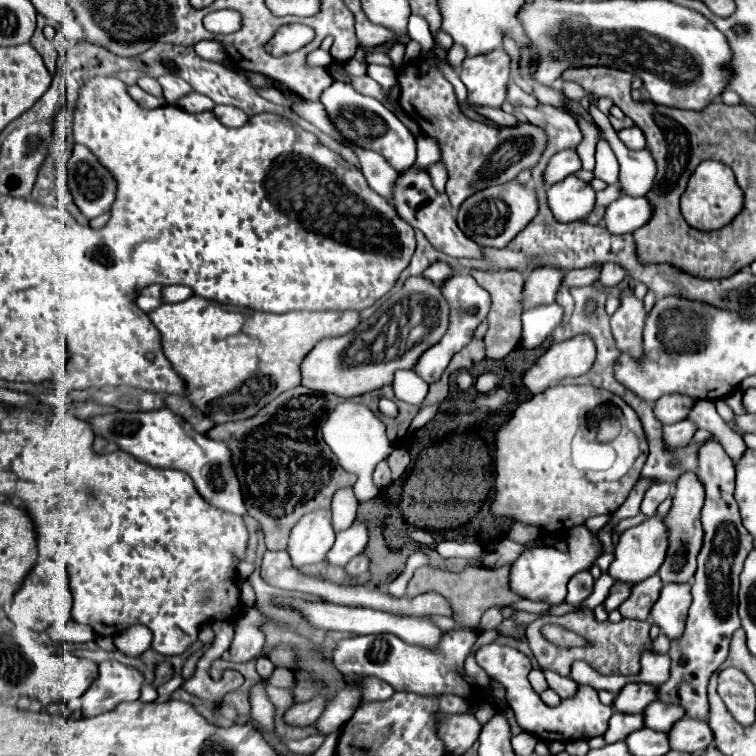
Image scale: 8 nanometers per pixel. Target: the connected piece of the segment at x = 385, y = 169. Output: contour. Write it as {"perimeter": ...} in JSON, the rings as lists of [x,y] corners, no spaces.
{"perimeter":[[[352,147],[358,153],[360,165],[362,165],[362,173],[368,181],[368,185],[382,195],[384,199],[388,199],[388,203],[392,203],[392,189],[390,183],[396,183],[398,173],[386,163],[386,159],[382,159],[380,155],[372,153],[372,151],[362,151],[358,147]]]}

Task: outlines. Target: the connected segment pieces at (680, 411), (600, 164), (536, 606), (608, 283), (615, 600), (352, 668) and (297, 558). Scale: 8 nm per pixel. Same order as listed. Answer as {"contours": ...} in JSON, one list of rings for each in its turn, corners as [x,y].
{"contours":[[[[664,395],[654,403],[652,411],[656,413],[656,419],[662,425],[668,425],[668,423],[682,421],[688,415],[688,409],[692,407],[692,403],[694,399],[686,395]]],[[[600,139],[600,143],[596,145],[594,177],[606,181],[608,185],[614,185],[618,181],[618,161],[616,161],[616,155],[610,149],[608,141],[604,141],[604,139]]],[[[521,599],[518,603],[515,603],[511,606],[513,609],[526,611],[529,613],[540,614],[540,611],[544,611],[544,609],[550,609],[551,606],[546,603],[536,603],[531,602],[526,599]]],[[[606,263],[606,265],[600,269],[598,281],[600,281],[600,285],[604,285],[604,287],[616,287],[624,277],[626,277],[626,273],[624,273],[622,267],[618,267],[618,265],[614,265],[614,263]]],[[[614,583],[614,585],[612,585],[610,595],[608,595],[606,601],[604,601],[604,607],[606,607],[608,613],[614,611],[614,609],[618,609],[618,605],[630,595],[630,587],[632,587],[632,585],[628,585],[628,583]]],[[[450,629],[442,631],[440,643],[430,651],[424,647],[408,645],[396,635],[354,635],[344,637],[332,651],[334,667],[344,675],[366,675],[378,677],[394,687],[394,691],[410,691],[420,695],[456,693],[464,699],[478,699],[478,693],[464,679],[464,659],[472,653],[478,633],[472,629]]],[[[312,511],[304,515],[290,533],[288,555],[294,567],[314,565],[326,559],[334,543],[334,529],[330,523],[330,511]]]]}

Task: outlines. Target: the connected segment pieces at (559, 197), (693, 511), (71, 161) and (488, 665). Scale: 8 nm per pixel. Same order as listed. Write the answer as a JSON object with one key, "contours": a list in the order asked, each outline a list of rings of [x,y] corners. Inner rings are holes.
{"contours":[[[[568,175],[568,179],[548,187],[548,207],[556,221],[584,221],[594,207],[594,189],[590,183]]],[[[692,471],[682,473],[676,481],[676,489],[672,495],[672,507],[664,515],[664,527],[668,531],[668,551],[666,551],[664,563],[658,571],[658,575],[664,583],[686,583],[692,579],[692,575],[696,571],[696,555],[698,555],[698,551],[702,547],[702,539],[704,539],[704,529],[700,523],[702,507],[704,507],[704,485],[696,477],[696,473],[692,473]]],[[[74,145],[64,165],[68,169],[68,189],[80,213],[86,219],[106,213],[116,193],[116,181],[112,175],[84,145]]],[[[490,643],[490,645],[482,645],[474,655],[476,655],[478,665],[488,673],[488,677],[492,677],[494,681],[498,681],[506,687],[506,701],[524,731],[536,735],[544,743],[552,743],[552,741],[566,743],[566,741],[592,739],[592,737],[604,735],[604,731],[608,727],[608,719],[612,715],[612,707],[600,703],[598,693],[592,687],[578,685],[577,692],[573,697],[562,699],[556,707],[550,707],[540,699],[540,695],[532,689],[532,685],[526,679],[532,665],[524,653],[520,653],[514,647]]]]}

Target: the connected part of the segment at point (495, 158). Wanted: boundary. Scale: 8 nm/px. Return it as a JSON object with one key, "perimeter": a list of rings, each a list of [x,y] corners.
{"perimeter":[[[414,59],[398,77],[402,87],[400,107],[420,125],[422,133],[434,137],[440,147],[440,163],[448,171],[446,195],[450,197],[452,209],[458,209],[472,193],[482,191],[484,187],[508,183],[522,169],[530,169],[538,163],[546,145],[546,137],[538,127],[522,121],[514,129],[496,131],[464,117],[458,109],[454,87],[426,59]]]}

